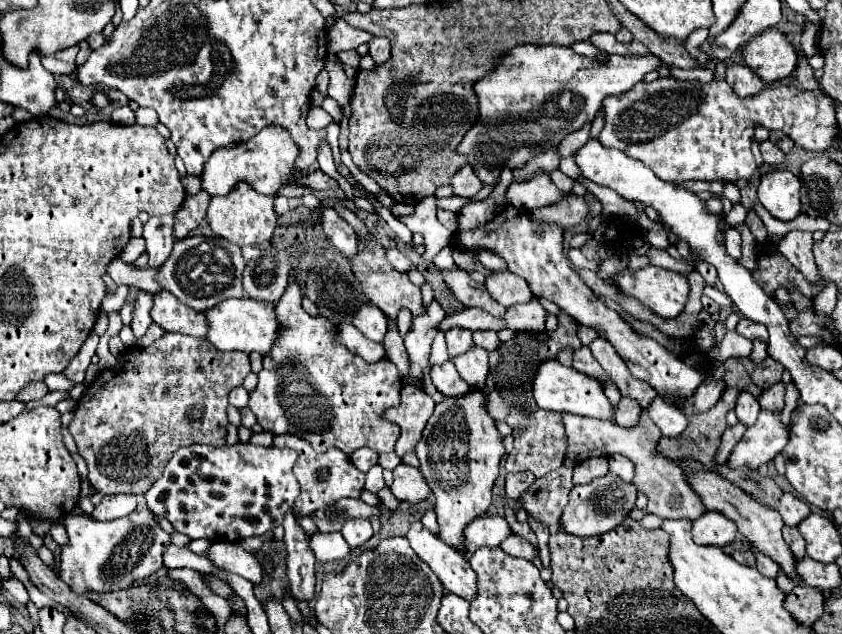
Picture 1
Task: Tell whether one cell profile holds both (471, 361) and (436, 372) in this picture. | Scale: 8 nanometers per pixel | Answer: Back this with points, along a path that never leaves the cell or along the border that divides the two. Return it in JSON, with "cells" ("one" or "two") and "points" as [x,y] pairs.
{"cells":"two","points":[[451,360],[452,364],[454,364],[454,366],[456,367],[458,374],[460,374],[460,376],[471,386],[471,388]]}

